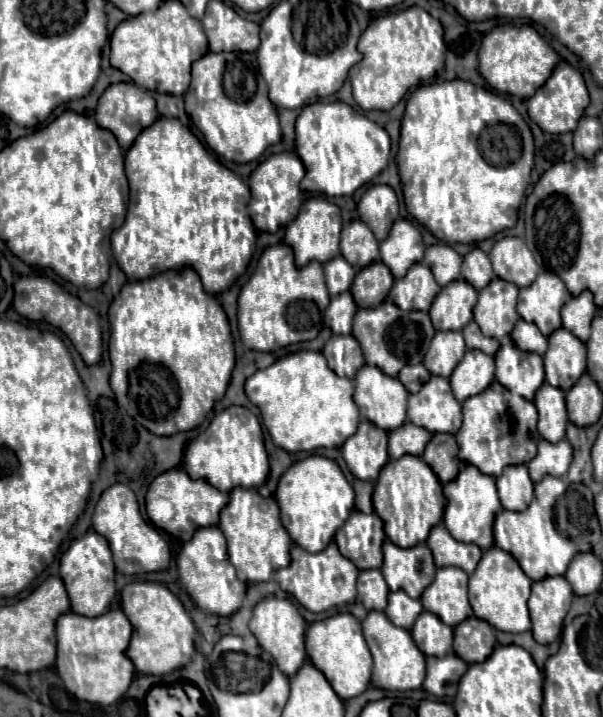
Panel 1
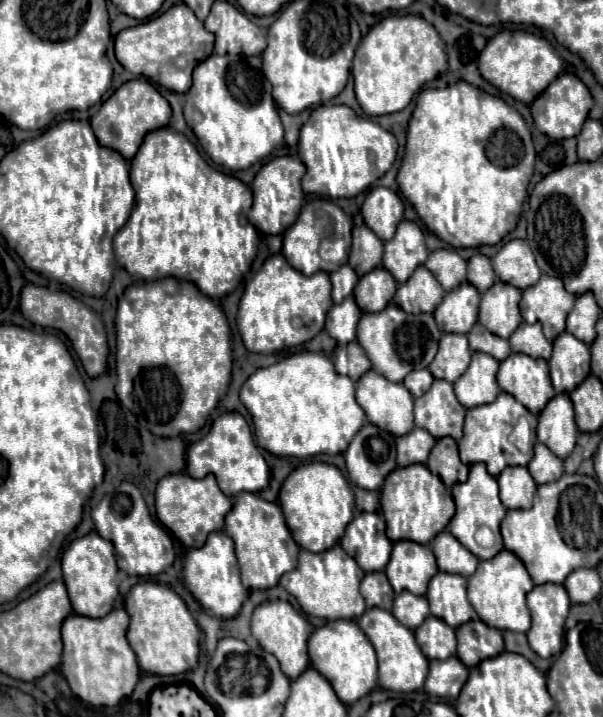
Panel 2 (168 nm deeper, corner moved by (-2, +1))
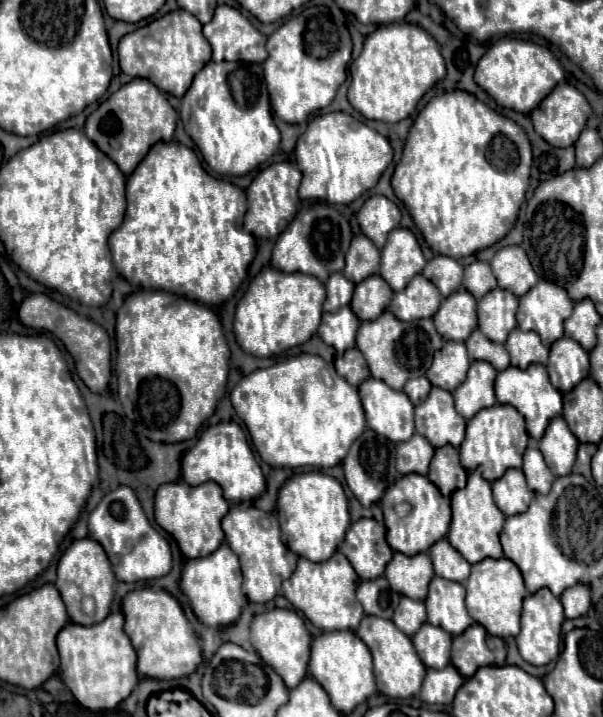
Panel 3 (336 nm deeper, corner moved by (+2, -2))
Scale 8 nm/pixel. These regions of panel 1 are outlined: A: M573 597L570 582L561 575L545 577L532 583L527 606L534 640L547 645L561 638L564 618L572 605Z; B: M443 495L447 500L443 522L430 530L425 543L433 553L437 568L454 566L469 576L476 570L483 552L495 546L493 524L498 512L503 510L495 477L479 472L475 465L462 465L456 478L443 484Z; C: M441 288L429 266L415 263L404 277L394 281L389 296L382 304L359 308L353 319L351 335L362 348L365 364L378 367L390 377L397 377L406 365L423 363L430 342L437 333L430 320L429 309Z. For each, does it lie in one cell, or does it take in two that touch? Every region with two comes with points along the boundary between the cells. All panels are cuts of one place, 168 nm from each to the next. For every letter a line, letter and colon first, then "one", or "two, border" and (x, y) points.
A: one
B: two, border (443, 522), (445, 528), (457, 540), (471, 542), (483, 551)
C: two, border (387, 297), (403, 310), (417, 309), (428, 312)

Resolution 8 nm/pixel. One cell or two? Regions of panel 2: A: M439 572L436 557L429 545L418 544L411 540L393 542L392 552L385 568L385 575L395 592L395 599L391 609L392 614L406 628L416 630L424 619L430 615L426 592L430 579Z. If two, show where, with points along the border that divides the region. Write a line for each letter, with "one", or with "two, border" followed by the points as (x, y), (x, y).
A: two, border (395, 595), (403, 590), (424, 595)

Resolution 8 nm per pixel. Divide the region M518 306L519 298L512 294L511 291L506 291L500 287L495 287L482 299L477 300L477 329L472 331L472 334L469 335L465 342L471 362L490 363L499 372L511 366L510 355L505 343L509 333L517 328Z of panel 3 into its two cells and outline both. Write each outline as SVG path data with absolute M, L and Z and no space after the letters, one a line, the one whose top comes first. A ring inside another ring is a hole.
M495 287L477 300L477 329L494 343L505 344L509 333L517 328L519 298Z
M478 329L472 331L466 339L465 347L471 362L490 363L499 372L511 366L510 355L505 344L494 343Z

